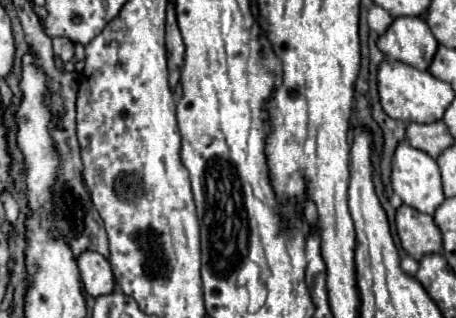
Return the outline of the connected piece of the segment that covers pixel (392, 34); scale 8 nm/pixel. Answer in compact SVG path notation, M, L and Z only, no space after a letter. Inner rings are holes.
M419 16L395 18L377 44L385 56L405 62L417 70L429 70L439 46L427 22Z

